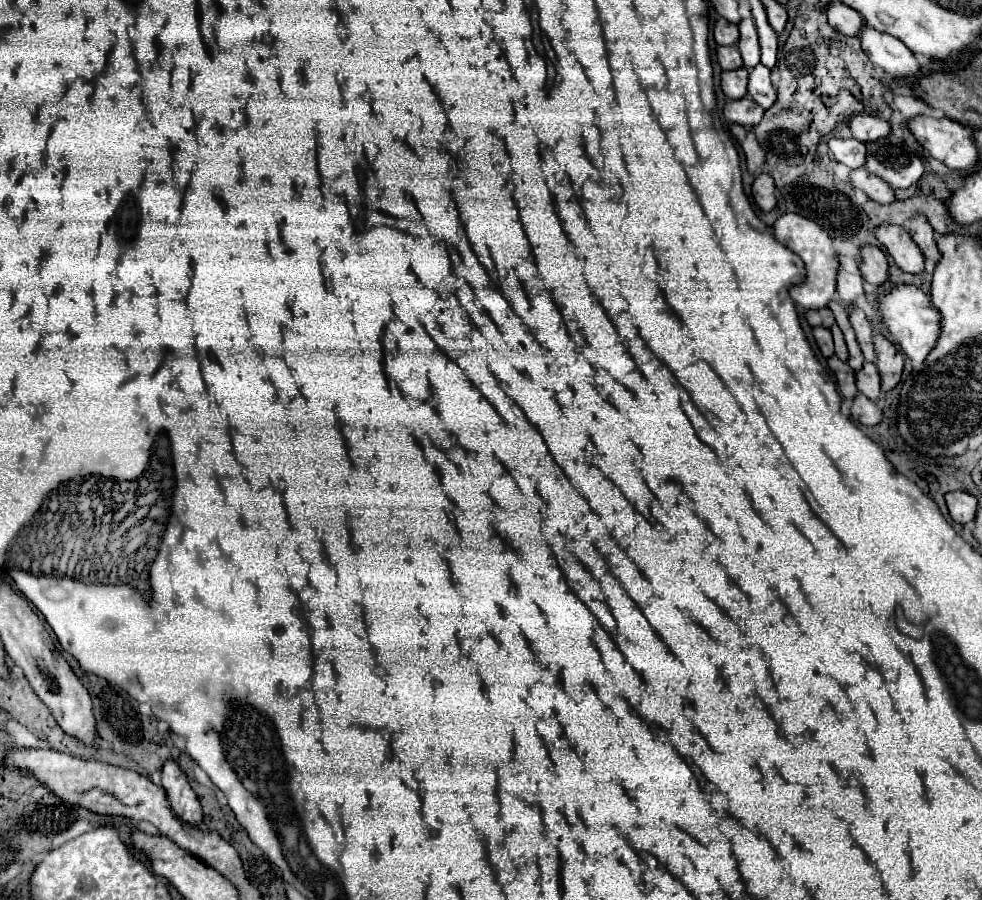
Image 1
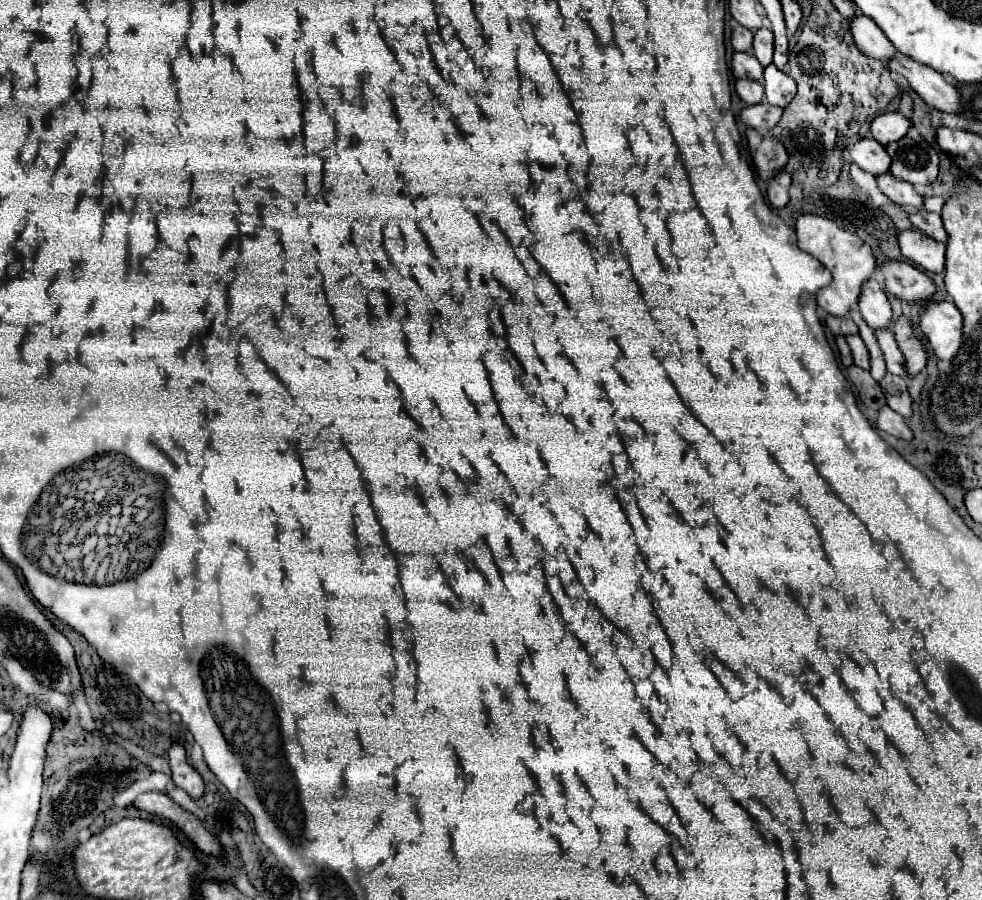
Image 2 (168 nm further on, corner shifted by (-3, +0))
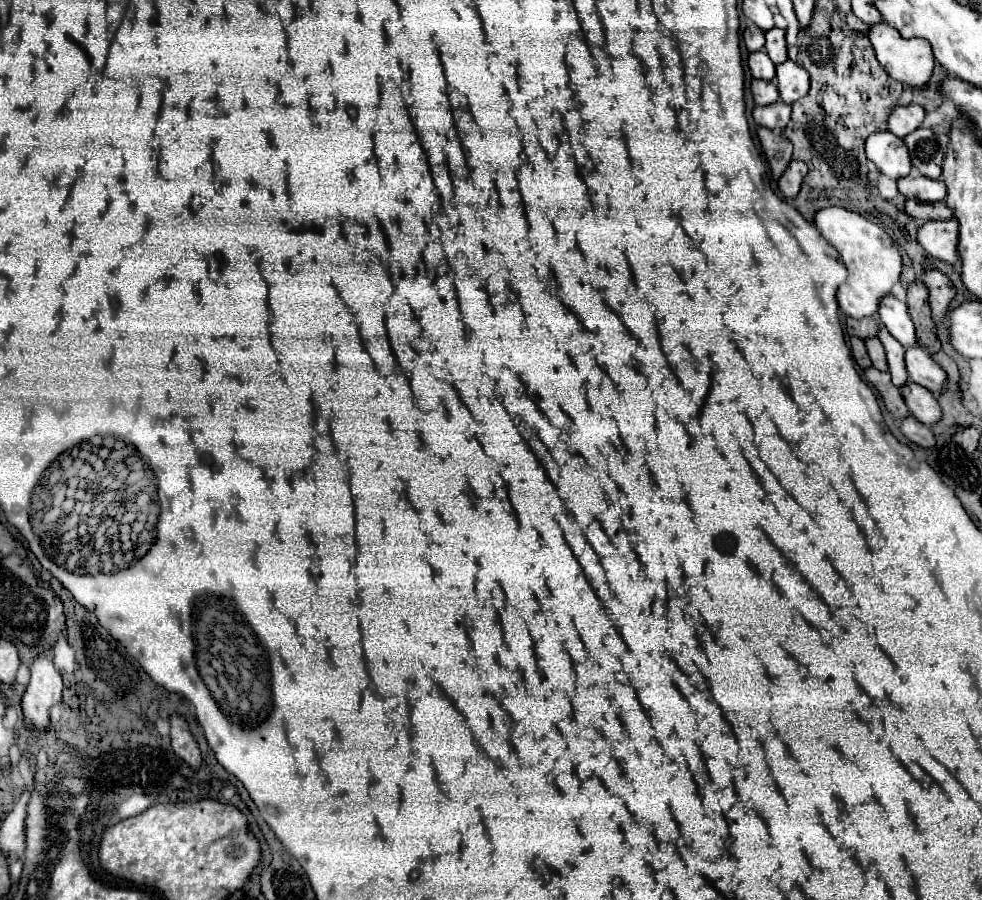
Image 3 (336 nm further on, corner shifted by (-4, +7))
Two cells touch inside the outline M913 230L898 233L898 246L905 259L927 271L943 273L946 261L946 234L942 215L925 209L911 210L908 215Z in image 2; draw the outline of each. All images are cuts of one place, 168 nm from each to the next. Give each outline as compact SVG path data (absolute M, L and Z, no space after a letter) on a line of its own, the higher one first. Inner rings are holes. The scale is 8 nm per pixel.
M925 209L911 210L908 215L909 224L920 230L921 233L933 238L933 241L946 243L948 234L946 234L942 215L930 212Z
M907 229L898 233L898 246L905 259L928 274L944 272L946 243L933 241L920 230Z

